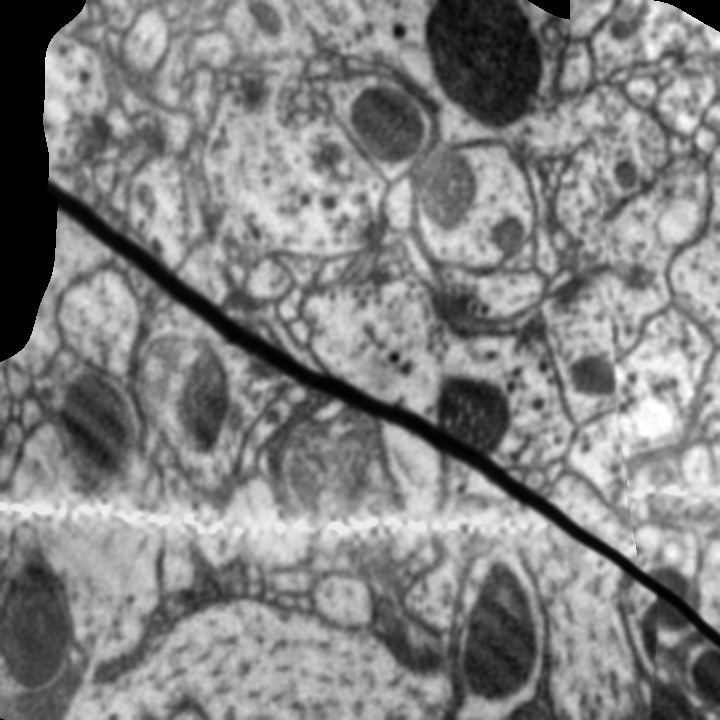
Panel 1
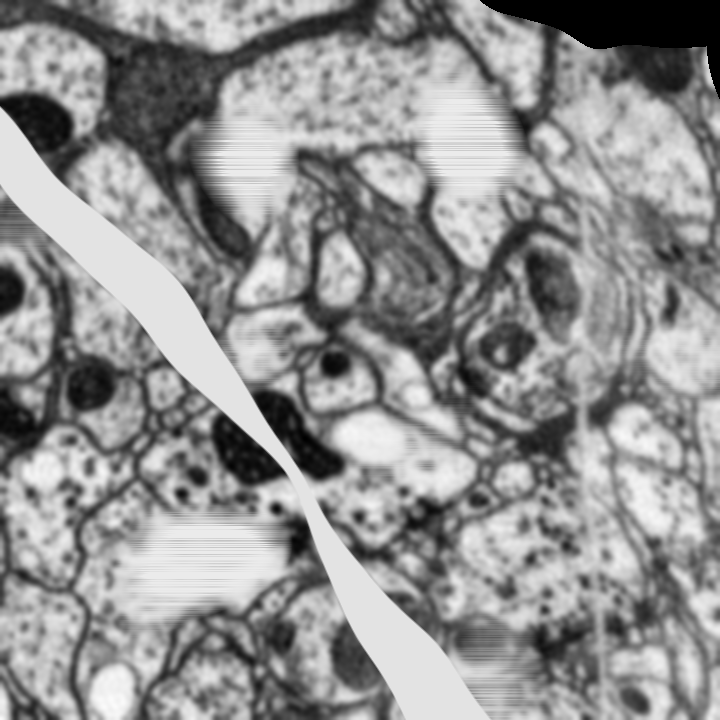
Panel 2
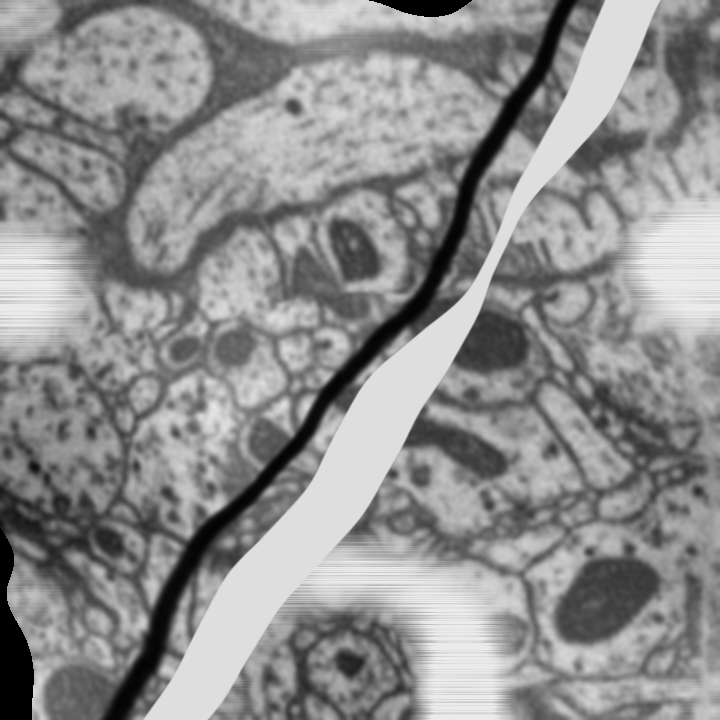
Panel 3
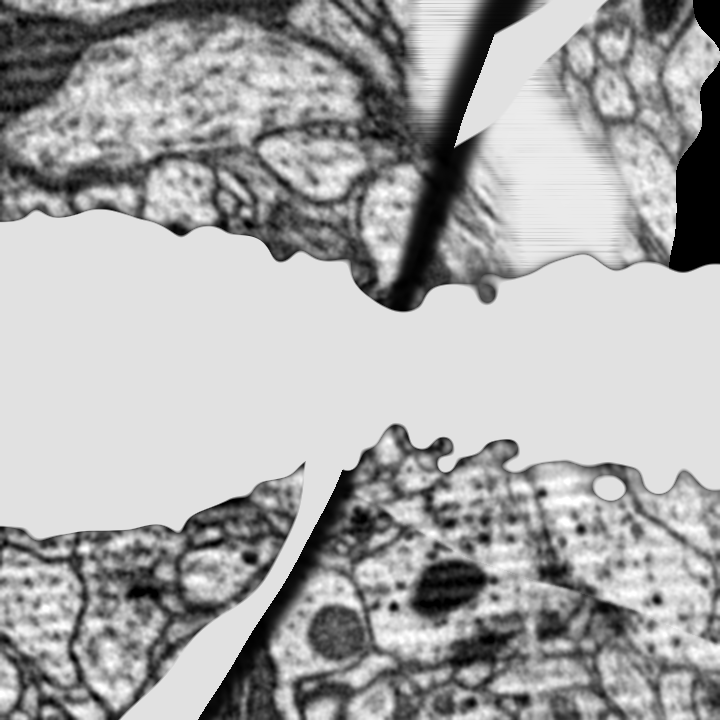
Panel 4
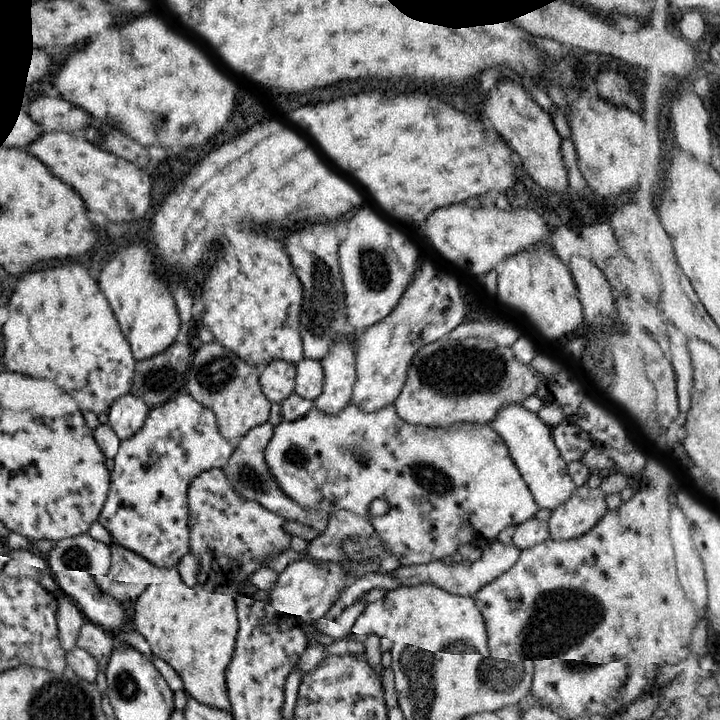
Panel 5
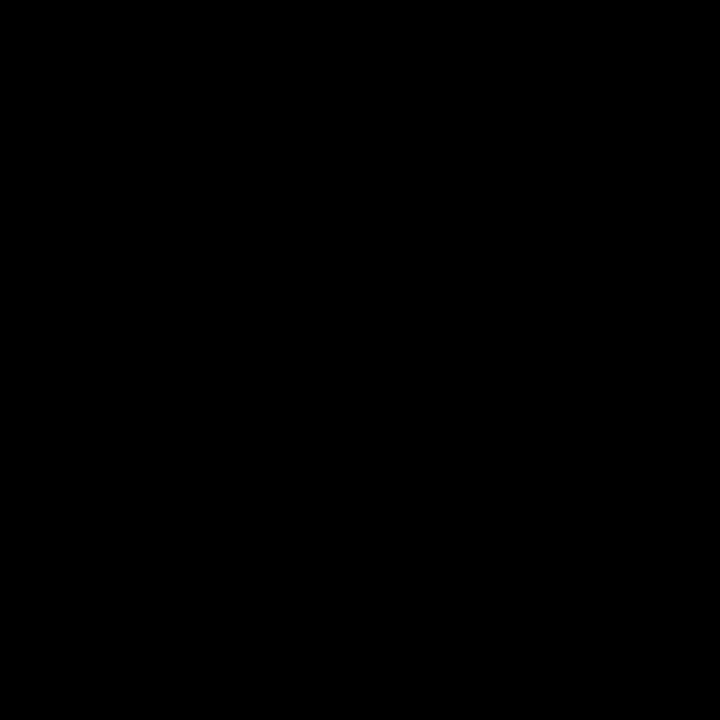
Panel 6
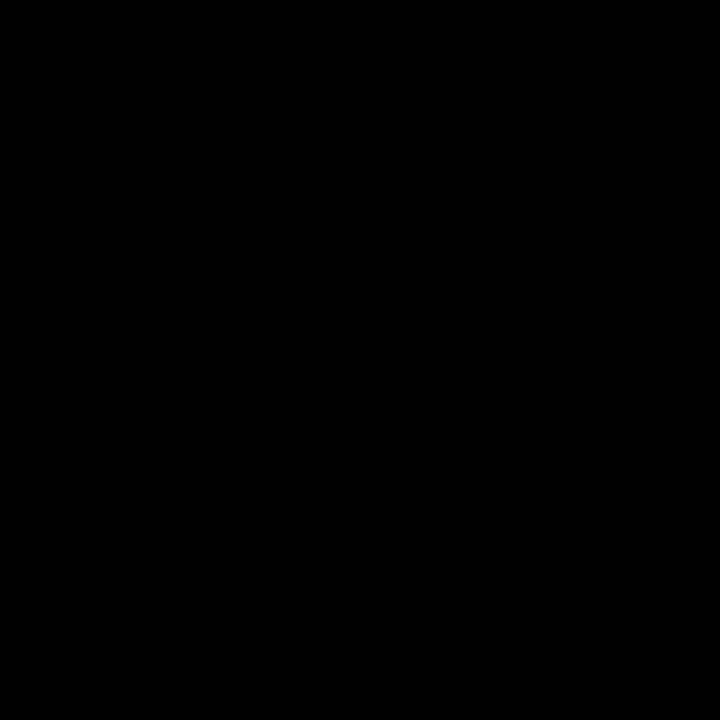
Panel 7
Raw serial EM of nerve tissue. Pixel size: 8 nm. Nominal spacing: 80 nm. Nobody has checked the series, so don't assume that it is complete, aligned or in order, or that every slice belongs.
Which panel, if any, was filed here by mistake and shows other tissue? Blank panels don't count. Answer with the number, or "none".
none

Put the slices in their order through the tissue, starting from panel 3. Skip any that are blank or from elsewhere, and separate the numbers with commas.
3, 5, 4, 2, 1

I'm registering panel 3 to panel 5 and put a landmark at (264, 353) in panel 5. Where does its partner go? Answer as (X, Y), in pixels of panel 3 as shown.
(278, 320)

